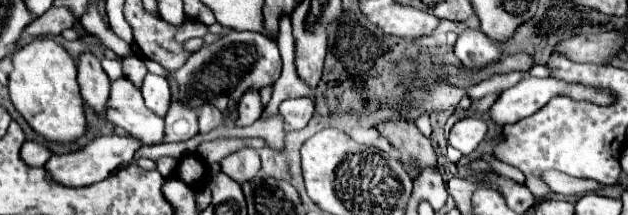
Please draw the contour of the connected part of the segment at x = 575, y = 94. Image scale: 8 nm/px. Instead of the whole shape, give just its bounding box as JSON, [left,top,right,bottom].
[488,75,612,127]

